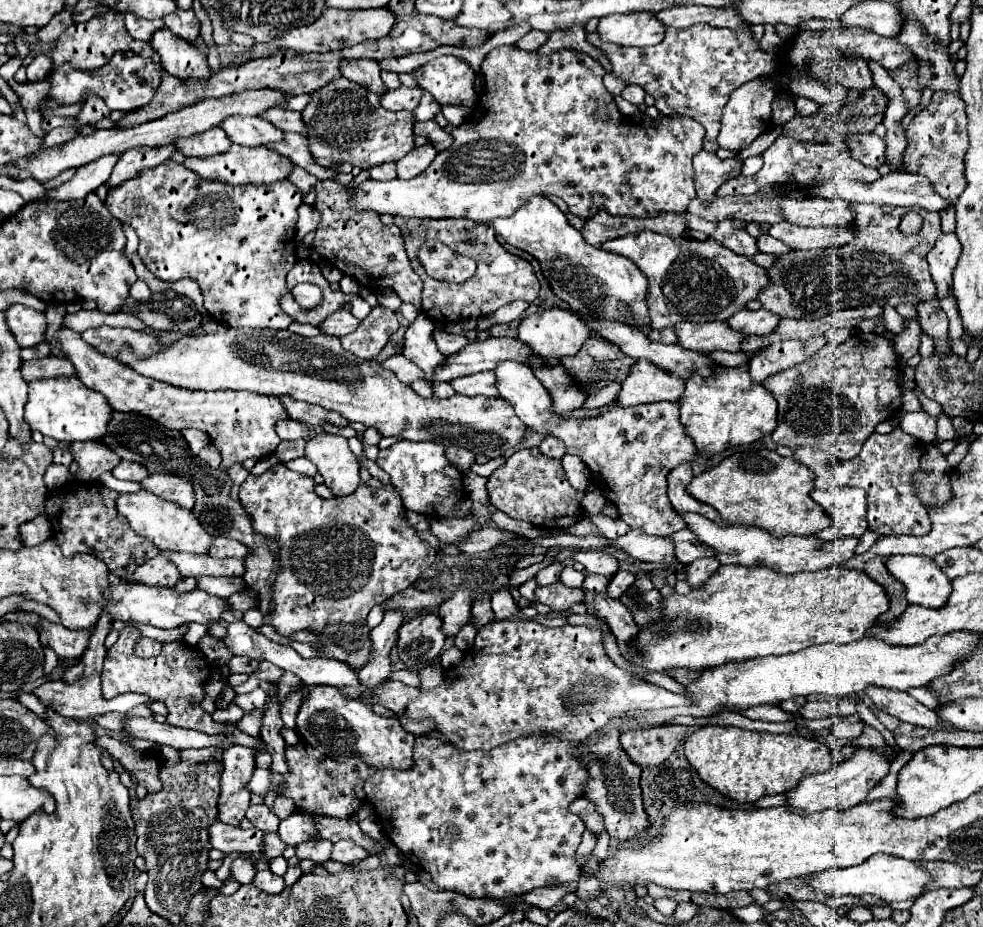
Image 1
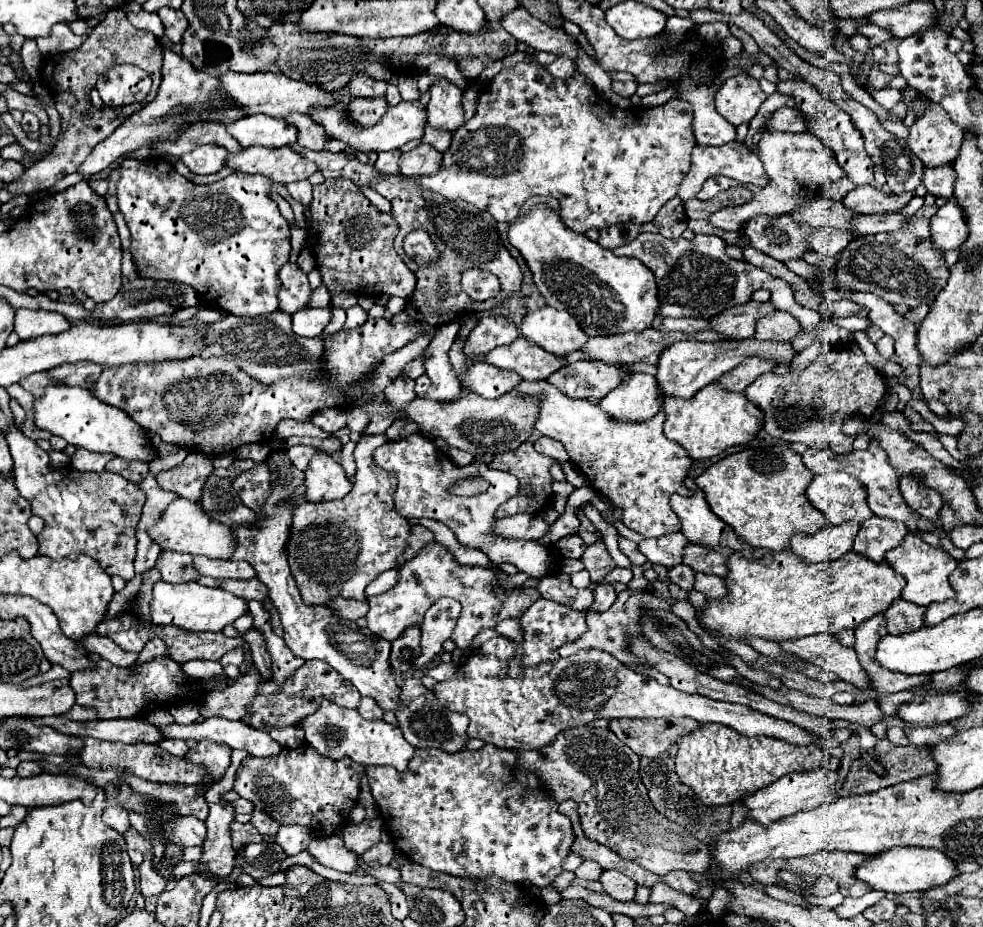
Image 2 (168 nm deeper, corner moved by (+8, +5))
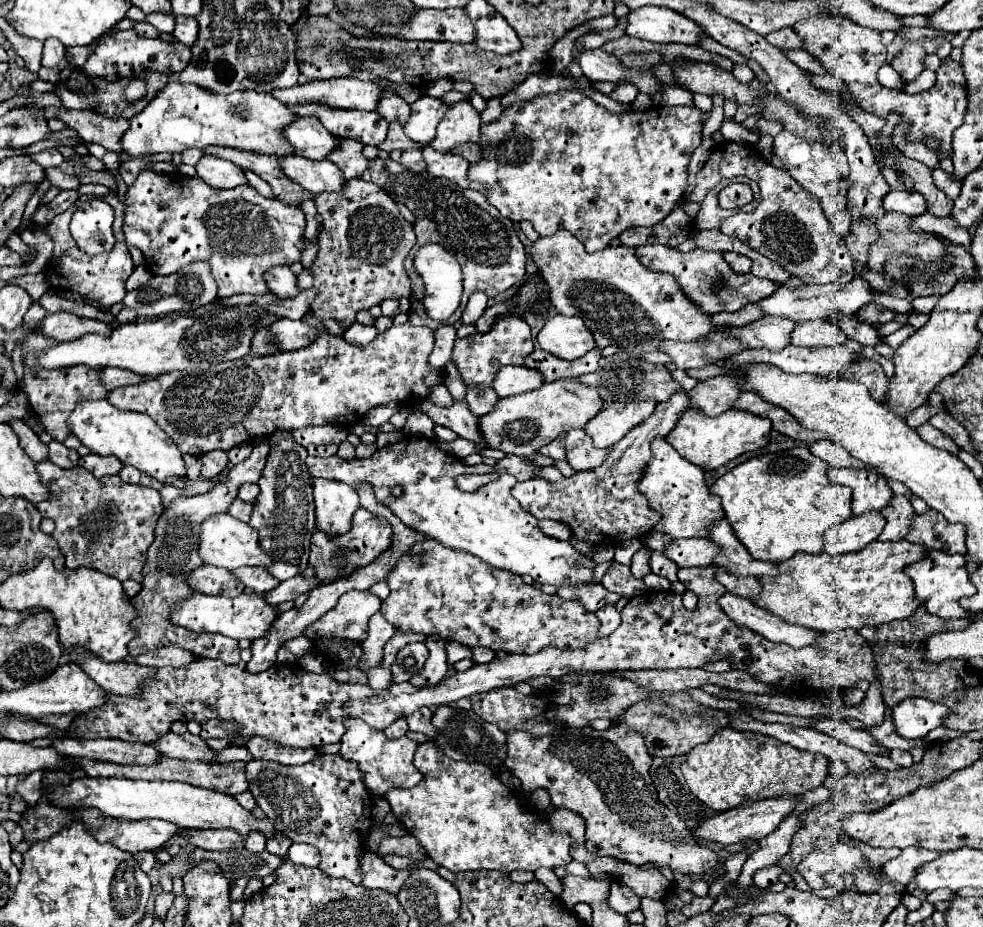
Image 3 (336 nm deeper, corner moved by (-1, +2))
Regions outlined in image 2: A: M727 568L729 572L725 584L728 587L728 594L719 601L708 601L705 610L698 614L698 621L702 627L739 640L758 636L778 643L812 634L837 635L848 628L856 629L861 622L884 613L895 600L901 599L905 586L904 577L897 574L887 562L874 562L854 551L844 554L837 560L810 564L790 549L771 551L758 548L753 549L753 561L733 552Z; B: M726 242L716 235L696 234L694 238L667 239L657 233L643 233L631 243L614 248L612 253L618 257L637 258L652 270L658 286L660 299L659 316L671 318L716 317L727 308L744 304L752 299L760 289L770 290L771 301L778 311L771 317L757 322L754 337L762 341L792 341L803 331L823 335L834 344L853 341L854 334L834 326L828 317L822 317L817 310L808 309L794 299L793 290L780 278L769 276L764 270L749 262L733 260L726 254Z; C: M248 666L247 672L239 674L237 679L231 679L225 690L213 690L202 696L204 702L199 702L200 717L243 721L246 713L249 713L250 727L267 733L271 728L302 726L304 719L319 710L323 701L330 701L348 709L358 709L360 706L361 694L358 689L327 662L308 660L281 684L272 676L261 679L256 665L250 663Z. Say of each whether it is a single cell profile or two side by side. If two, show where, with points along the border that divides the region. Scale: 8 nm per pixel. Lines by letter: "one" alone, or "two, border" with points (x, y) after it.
A: one
B: two, border (778, 311), (783, 310), (791, 313), (799, 321), (803, 330)
C: two, border (261, 679), (248, 708), (249, 712)

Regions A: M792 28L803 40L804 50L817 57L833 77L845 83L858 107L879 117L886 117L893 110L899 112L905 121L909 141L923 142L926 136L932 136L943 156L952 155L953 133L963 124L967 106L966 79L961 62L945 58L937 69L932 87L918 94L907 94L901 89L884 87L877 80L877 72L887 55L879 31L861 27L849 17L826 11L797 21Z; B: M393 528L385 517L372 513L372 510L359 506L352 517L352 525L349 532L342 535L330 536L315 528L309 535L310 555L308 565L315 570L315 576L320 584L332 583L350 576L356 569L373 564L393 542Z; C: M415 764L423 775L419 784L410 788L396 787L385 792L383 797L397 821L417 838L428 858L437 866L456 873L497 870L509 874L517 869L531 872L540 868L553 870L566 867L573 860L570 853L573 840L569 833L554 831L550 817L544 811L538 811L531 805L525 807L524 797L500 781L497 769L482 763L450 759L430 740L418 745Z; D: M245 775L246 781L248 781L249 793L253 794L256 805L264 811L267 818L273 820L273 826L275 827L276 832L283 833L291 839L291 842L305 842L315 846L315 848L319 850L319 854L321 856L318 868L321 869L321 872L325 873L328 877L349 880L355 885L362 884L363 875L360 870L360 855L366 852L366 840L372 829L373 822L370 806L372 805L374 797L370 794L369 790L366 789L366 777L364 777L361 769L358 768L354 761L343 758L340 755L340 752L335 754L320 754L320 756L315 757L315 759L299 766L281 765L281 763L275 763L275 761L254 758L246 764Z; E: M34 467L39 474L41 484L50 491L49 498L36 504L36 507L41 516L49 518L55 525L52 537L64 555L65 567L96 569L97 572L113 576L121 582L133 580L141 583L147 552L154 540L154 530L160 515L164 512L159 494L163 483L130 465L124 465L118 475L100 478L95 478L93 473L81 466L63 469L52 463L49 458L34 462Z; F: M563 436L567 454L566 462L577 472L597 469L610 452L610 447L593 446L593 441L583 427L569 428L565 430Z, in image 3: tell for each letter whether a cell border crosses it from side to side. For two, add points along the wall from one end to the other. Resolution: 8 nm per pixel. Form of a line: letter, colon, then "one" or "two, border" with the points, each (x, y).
A: one
B: one
C: one
D: one
E: two, border (117, 476), (125, 482), (142, 484), (158, 491)
F: one

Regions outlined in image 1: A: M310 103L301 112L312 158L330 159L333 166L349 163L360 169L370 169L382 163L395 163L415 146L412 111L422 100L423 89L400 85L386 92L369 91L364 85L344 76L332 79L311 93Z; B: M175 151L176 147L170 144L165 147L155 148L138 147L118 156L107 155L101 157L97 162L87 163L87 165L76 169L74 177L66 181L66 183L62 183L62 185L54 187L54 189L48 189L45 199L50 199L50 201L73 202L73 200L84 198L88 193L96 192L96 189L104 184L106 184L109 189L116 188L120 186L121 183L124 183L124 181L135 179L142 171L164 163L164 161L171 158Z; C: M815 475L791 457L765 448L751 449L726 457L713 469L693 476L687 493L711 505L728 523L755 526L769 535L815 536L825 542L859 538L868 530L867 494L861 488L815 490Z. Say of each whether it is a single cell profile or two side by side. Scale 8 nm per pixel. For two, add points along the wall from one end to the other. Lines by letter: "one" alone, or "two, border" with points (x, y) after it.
A: two, border (382, 93), (380, 103), (386, 109), (405, 109), (411, 112)
B: two, border (120, 155), (105, 181), (106, 183)
C: two, border (814, 490), (809, 494), (811, 498), (824, 509), (830, 519), (829, 525), (815, 535)

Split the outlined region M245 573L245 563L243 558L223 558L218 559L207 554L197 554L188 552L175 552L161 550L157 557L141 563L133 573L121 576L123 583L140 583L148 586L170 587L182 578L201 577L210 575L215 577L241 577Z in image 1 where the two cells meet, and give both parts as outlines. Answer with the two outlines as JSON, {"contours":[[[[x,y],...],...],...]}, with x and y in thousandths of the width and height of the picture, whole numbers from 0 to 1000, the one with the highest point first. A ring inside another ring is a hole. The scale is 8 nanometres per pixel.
{"contours":[[[[164,593],[164,598],[178,609],[184,624],[201,624],[208,620],[245,622],[249,618],[247,602],[222,603],[211,598],[167,593]]],[[[161,598],[160,601],[143,607],[135,618],[123,621],[123,625],[125,629],[177,634],[184,620],[171,602]]]]}

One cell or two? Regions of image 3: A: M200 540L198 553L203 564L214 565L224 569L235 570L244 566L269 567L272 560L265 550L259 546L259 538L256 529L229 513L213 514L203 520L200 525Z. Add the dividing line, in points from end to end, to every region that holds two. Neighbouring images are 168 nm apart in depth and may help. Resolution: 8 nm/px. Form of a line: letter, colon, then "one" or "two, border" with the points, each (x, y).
A: one

